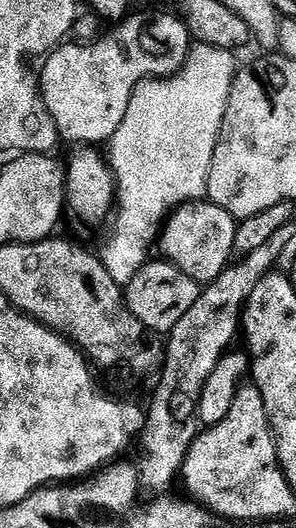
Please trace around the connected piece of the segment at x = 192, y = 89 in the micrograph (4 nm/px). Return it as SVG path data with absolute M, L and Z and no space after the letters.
M200 43L192 46L185 65L175 75L166 79L148 79L136 85L129 109L125 109L125 117L109 141L109 166L115 180L117 210L114 212L115 224L111 227L111 236L107 244L97 251L105 269L109 269L109 277L113 277L119 287L126 288L127 283L133 281L133 277L137 277L139 270L152 258L151 246L160 242L161 232L171 212L184 203L194 203L206 196L209 169L213 165L213 153L217 149L225 109L229 105L229 93L235 80L235 59L230 51Z

